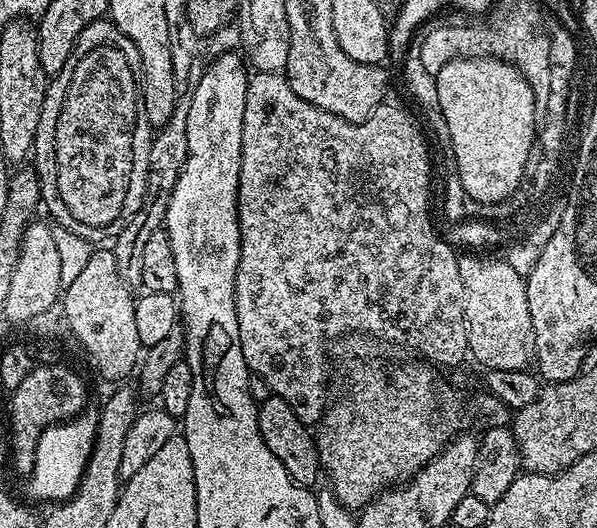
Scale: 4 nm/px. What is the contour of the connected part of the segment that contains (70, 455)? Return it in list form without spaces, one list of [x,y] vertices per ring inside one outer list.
[[[89,405],[76,419],[51,426],[41,435],[37,443],[37,454],[34,457],[33,473],[27,479],[33,498],[49,501],[48,503],[60,503],[76,491],[84,467],[92,453],[98,424],[98,410]]]

